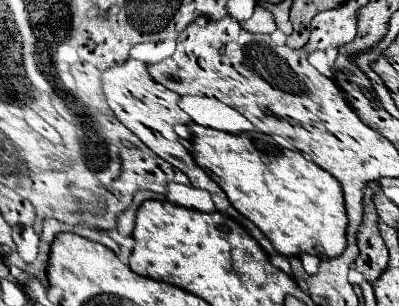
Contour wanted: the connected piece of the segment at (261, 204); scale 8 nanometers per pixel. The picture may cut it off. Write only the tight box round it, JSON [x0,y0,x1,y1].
[191,123,349,259]

